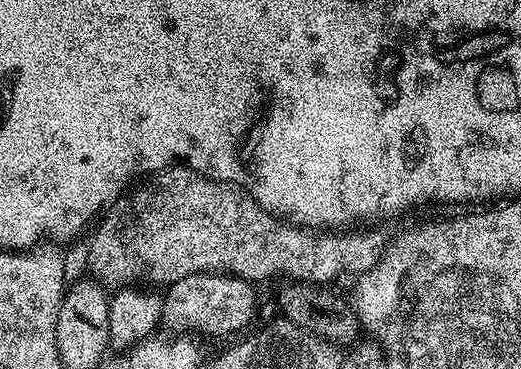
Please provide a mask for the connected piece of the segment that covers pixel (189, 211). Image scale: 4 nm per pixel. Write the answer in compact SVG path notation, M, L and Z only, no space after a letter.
M175 163L143 181L146 181L143 185L135 189L133 186L123 193L97 222L98 230L90 241L90 269L103 286L130 287L141 282L138 281L141 277L147 277L155 281L155 286L169 287L197 273L228 273L251 283L282 276L296 283L325 286L330 283L326 281L334 281L345 273L367 273L382 258L388 244L388 237L374 229L378 227L354 227L349 231L315 231L299 227L260 207L246 190L224 181L213 181L185 163Z

